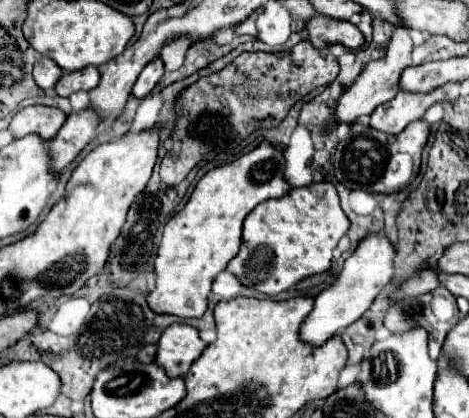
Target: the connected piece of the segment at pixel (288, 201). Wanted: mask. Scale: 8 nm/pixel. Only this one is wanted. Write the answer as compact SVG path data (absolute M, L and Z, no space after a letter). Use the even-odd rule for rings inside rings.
M330 182L294 188L282 198L262 202L248 214L244 220L240 252L226 270L234 274L240 284L276 296L312 274L328 272L332 252L348 226L350 220L342 212L336 188ZM300 248L306 248L304 258L300 258Z

